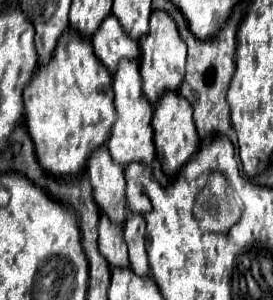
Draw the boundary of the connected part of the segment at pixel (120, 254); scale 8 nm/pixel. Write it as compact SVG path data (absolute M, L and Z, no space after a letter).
M100 217L100 235L98 235L98 245L100 253L108 259L112 267L128 267L128 249L124 245L124 231L122 227L110 223L108 217Z

